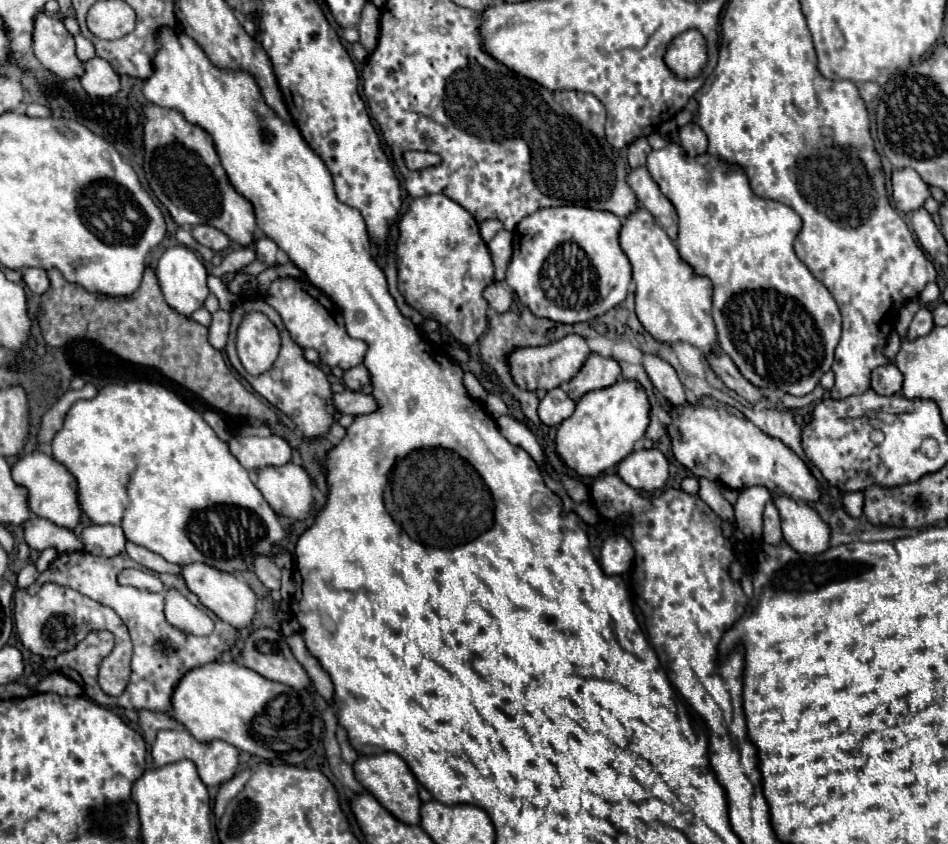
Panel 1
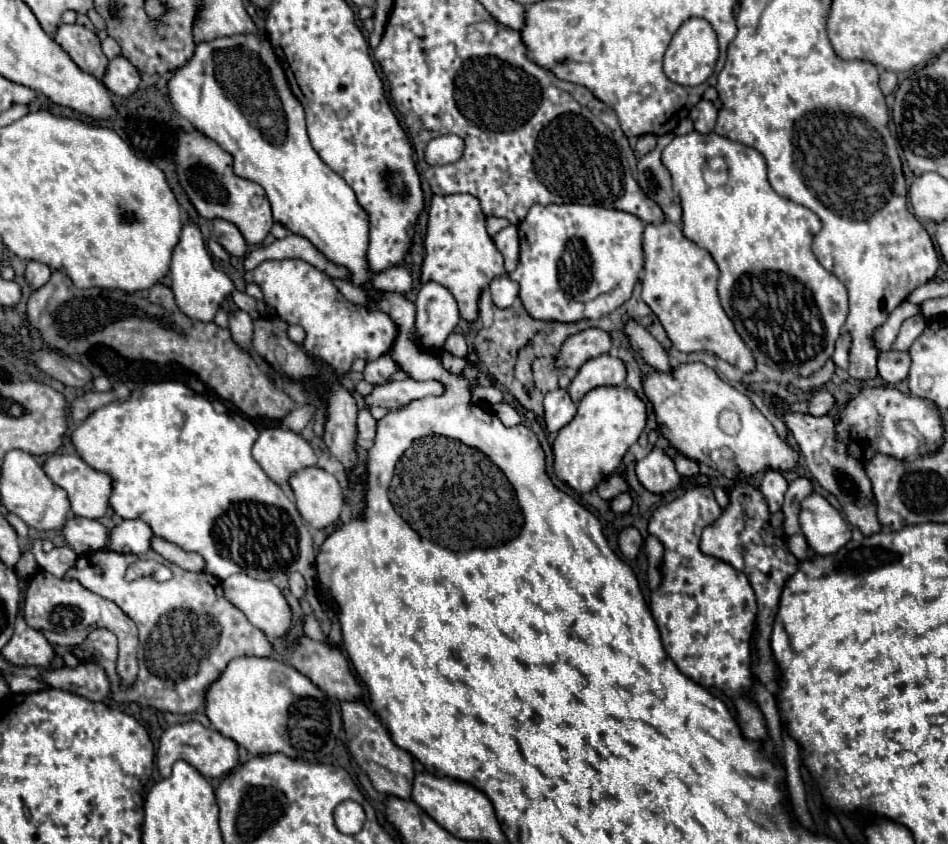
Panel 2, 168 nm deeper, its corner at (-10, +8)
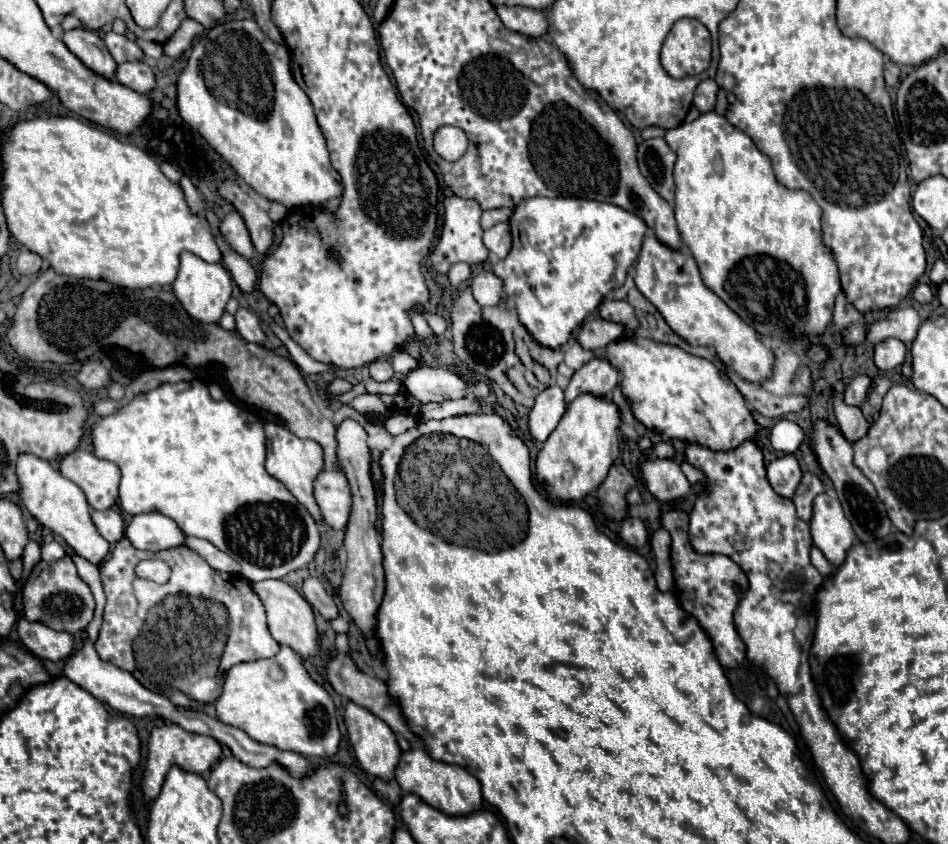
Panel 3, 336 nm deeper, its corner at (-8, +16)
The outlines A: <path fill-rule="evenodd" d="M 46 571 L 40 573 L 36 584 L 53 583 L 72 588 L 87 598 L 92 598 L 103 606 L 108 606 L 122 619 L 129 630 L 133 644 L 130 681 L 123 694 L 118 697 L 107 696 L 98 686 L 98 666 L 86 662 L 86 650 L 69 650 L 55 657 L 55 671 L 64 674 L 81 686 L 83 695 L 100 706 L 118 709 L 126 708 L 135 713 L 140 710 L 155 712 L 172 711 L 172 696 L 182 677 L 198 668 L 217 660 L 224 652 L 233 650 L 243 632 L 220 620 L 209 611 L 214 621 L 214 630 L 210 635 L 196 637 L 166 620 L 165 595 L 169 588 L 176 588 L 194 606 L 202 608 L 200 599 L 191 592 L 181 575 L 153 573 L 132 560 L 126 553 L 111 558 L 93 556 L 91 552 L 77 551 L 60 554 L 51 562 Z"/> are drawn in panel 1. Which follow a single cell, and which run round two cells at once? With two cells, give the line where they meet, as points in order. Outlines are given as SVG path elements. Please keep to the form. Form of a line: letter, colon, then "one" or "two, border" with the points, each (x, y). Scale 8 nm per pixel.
A: two, border (145, 570), (125, 567), (116, 576), (122, 585), (160, 591), (163, 586), (157, 574)

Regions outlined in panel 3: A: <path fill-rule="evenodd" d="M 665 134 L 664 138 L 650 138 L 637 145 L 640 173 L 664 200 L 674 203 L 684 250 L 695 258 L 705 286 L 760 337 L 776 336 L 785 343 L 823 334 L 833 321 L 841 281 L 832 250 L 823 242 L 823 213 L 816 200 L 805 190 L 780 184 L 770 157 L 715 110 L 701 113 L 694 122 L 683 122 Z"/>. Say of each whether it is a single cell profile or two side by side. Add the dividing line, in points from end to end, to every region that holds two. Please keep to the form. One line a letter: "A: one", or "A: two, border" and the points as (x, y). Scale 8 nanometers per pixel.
A: two, border (665, 137), (667, 145), (676, 155), (672, 169), (674, 182), (673, 202)

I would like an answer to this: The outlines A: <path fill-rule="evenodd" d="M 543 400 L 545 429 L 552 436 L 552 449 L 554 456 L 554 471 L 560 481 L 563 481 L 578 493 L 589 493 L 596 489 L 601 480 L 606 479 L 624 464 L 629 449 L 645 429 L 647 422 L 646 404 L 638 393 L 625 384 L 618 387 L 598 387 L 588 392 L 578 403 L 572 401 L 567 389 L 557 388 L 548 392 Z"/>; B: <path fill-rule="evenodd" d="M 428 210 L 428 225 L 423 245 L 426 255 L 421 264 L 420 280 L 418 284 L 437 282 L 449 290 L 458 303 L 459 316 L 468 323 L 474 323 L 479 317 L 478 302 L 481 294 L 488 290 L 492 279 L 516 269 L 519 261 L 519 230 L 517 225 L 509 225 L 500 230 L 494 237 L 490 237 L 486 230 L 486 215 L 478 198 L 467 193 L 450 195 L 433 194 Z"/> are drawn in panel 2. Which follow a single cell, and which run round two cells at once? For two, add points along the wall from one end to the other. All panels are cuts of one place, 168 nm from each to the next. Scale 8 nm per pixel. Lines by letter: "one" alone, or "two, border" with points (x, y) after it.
A: two, border (577, 403), (575, 414), (552, 436)
B: two, border (492, 237), (491, 239), (495, 247), (501, 254), (506, 272)

